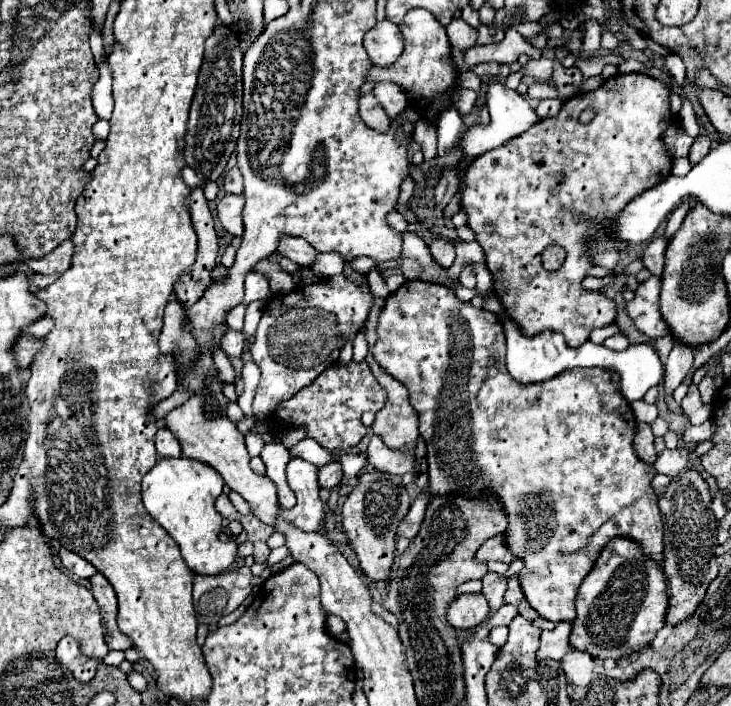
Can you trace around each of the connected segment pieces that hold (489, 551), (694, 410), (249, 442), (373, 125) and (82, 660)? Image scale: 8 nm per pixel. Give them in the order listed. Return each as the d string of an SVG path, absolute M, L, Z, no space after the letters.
M501 532L501 534L497 534L495 538L491 538L489 542L485 542L485 544L479 548L477 558L483 560L483 562L499 560L499 562L511 564L511 562L515 560L515 556L511 554L511 548L509 548L507 542L505 542L505 532Z
M695 384L689 386L689 392L683 398L681 408L685 410L685 414L687 414L691 424L701 424L701 422L705 422L711 416L711 406L703 406L701 404L701 396L699 396L699 390L697 390Z
M248 433L245 436L245 444L251 458L259 456L265 442L261 435Z
M371 92L359 98L359 116L371 130L377 130L381 134L387 134L387 130L391 130L391 120L387 118L385 110L375 102Z
M64 637L55 650L59 662L67 666L75 680L89 682L95 676L95 662L84 656L80 651L80 644L73 637Z

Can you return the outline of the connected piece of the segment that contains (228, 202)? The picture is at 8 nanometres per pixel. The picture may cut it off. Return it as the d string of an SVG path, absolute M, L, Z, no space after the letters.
M225 194L217 204L217 216L223 228L233 236L243 234L243 216L241 216L243 204L245 204L243 196L237 196L237 194Z

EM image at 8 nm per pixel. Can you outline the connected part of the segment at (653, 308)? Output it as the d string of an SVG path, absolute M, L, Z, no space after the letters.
M651 276L649 280L639 284L635 298L627 302L627 314L631 316L635 326L653 340L669 334L669 328L659 314L659 288L661 288L661 278Z

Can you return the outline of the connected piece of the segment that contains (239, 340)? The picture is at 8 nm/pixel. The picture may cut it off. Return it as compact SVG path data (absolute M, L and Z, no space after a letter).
M227 328L227 332L225 332L223 338L221 338L221 350L223 350L229 358L241 356L243 344L245 344L245 332L243 332L243 330Z

